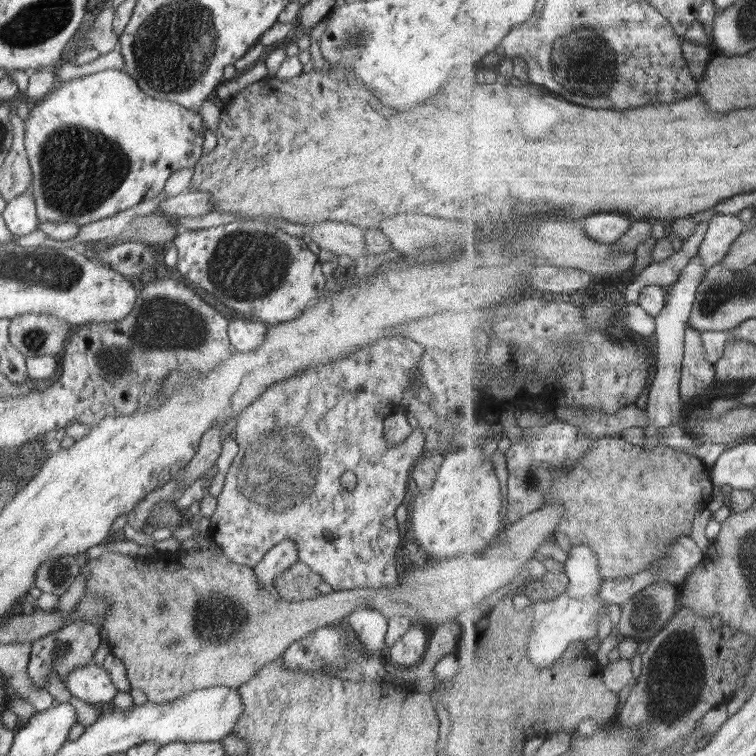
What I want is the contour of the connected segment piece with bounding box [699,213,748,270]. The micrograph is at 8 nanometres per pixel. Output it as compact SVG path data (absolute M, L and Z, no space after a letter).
M717 214L710 224L710 231L700 255L708 269L722 264L726 255L730 254L732 244L748 229L744 219L736 214Z

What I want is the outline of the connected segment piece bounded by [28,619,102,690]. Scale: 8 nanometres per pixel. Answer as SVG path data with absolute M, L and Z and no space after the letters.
M86 619L76 620L76 622L57 631L52 631L32 642L33 647L28 667L28 674L32 679L32 684L38 687L38 690L48 690L49 674L52 671L58 673L59 677L66 682L65 676L71 670L94 662L95 652L101 642L99 626L88 622Z

